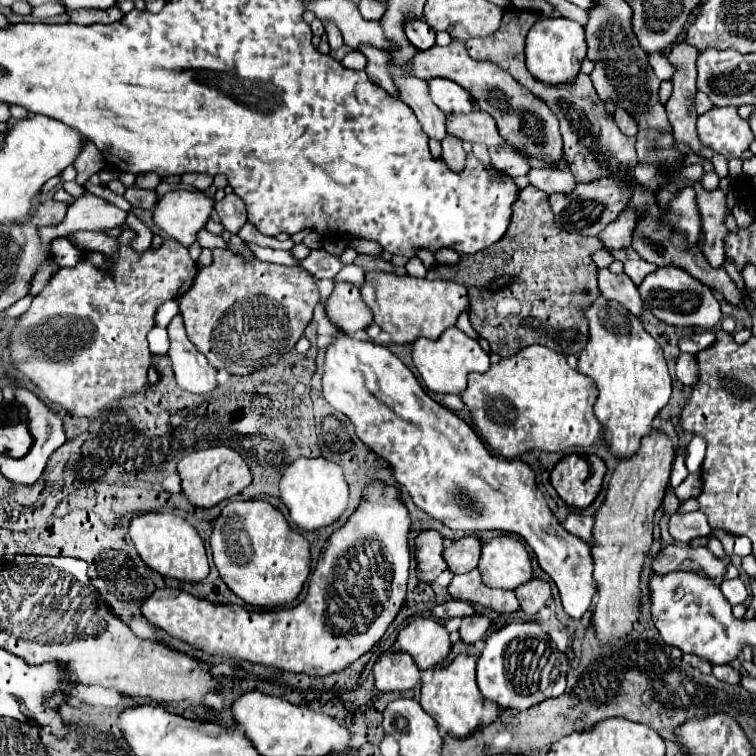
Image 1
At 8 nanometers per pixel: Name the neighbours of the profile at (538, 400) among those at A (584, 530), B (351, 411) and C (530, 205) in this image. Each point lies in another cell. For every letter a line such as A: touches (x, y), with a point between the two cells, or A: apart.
A: apart
B: touches (482, 438)
C: touches (534, 344)

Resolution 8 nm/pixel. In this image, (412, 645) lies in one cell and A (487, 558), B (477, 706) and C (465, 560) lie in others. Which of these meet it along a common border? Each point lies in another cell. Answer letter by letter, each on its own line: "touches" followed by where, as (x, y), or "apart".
A: apart
B: touches (432, 668)
C: apart

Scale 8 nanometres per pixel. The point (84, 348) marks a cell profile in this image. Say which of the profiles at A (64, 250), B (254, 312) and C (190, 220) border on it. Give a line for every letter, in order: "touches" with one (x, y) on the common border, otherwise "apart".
A: touches (75, 265)
B: touches (190, 286)
C: touches (179, 242)

